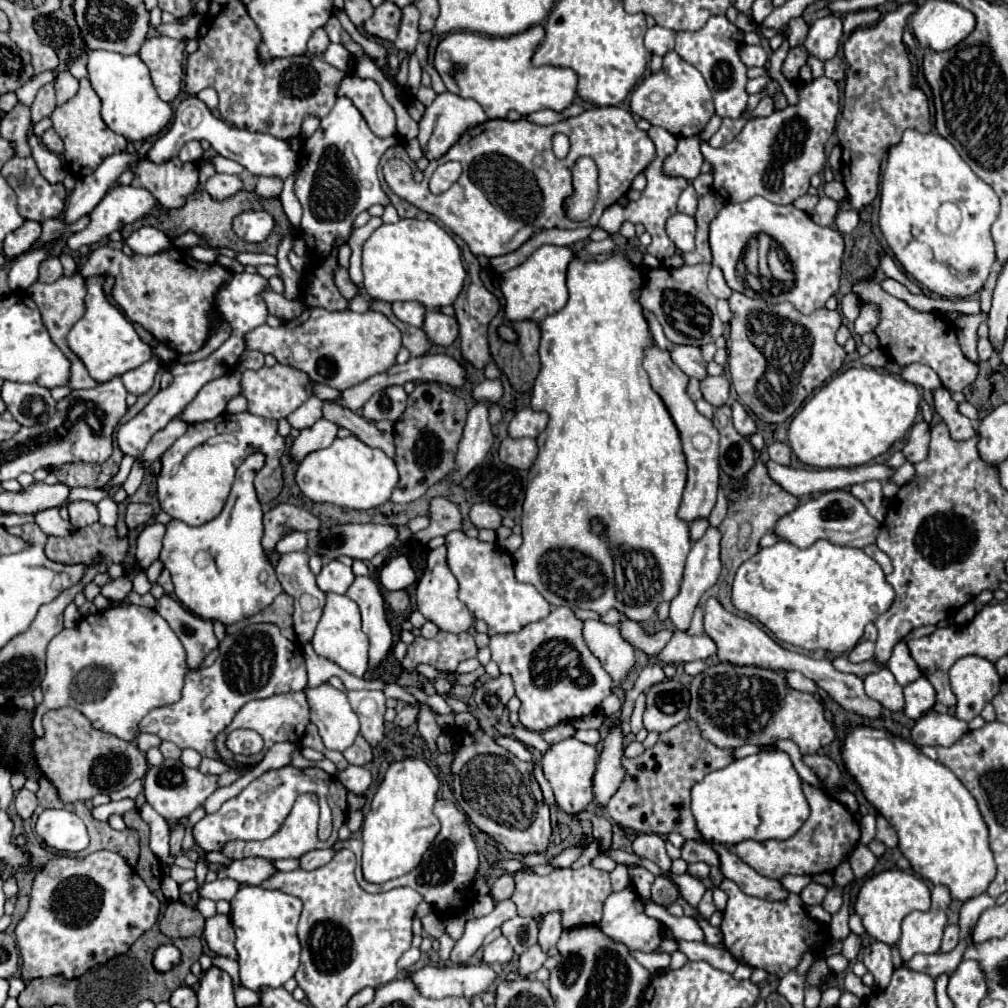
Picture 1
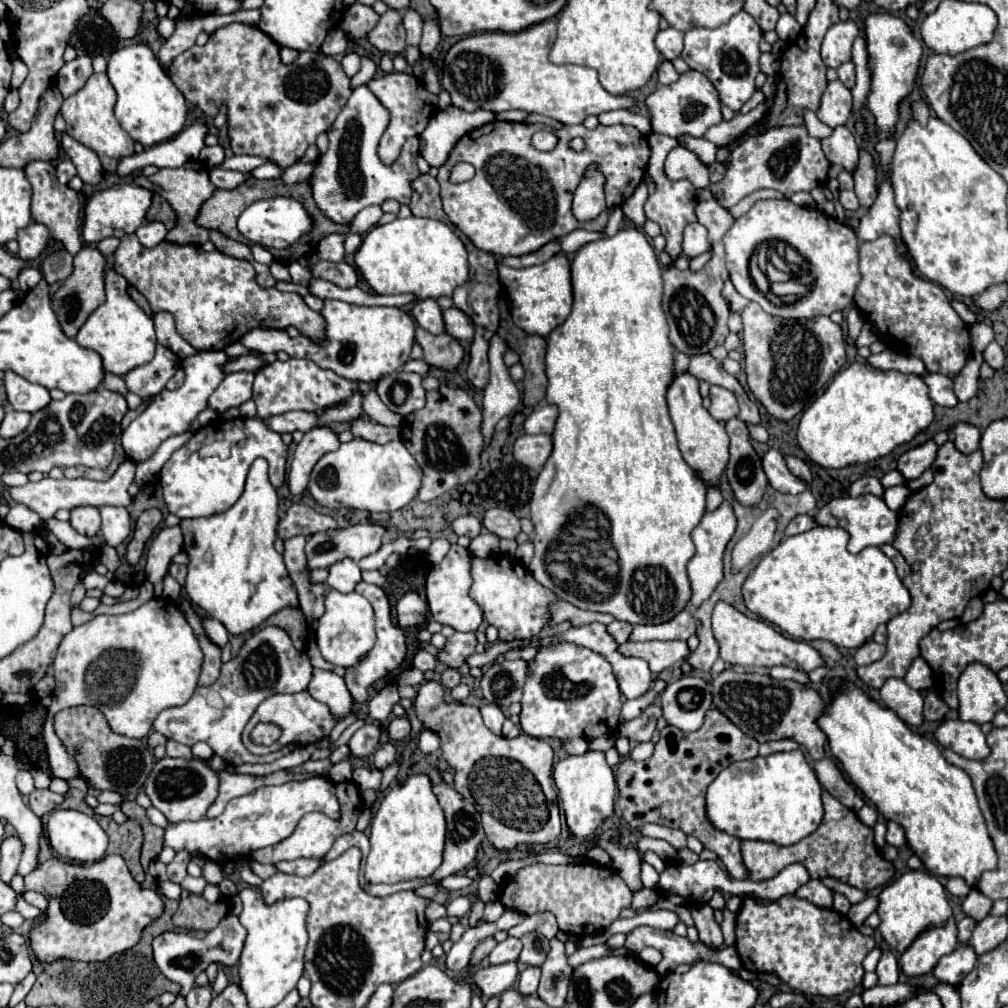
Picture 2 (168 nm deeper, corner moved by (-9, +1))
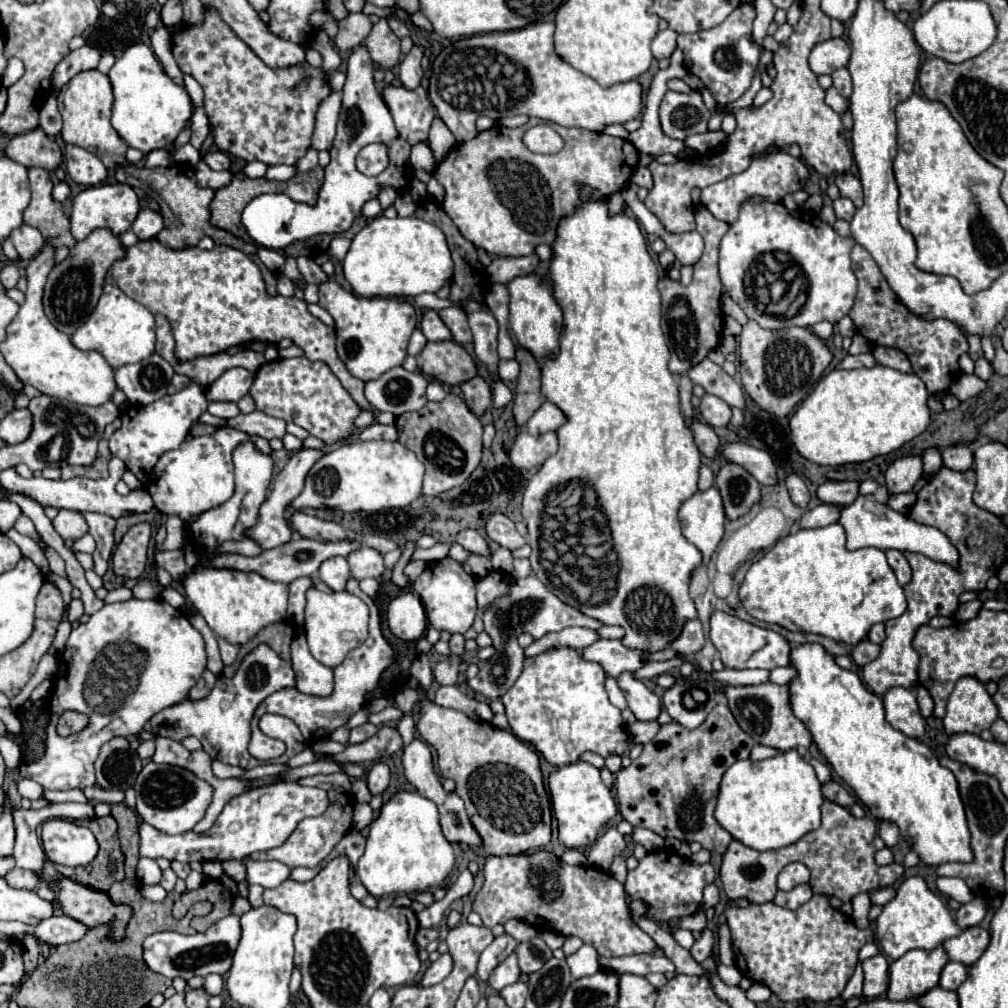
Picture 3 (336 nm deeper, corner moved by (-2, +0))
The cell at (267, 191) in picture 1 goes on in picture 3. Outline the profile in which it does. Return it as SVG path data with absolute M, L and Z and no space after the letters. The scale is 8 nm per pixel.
M310 148L306 152L306 156L302 160L298 160L298 164L296 164L298 172L308 172L308 170L312 170L316 166L318 166L318 150L314 150L314 148Z

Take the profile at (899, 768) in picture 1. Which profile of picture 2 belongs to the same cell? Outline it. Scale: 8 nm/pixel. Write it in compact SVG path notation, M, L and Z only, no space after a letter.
M847 685L843 693L835 693L833 703L827 705L825 715L819 717L819 727L825 731L831 753L839 759L849 781L885 819L895 821L905 829L909 847L923 861L927 871L943 877L961 877L975 889L983 871L997 869L997 853L977 805L971 777L963 769L947 763L933 741L913 733L891 709L881 707L853 685Z

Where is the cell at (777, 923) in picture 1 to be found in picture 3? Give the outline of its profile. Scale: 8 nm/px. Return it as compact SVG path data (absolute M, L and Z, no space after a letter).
M816 894L798 910L786 910L776 906L774 902L766 904L748 904L746 908L738 908L728 904L726 910L728 928L732 934L732 950L736 956L736 966L748 980L768 986L782 1002L828 1002L842 994L844 986L848 984L854 968L858 964L858 950L866 942L874 942L874 932L870 928L860 930L854 926L852 918L842 914L840 910L830 906L828 896Z

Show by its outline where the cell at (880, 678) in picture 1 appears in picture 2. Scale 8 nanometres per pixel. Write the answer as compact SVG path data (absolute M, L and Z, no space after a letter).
M891 677L879 689L881 701L895 711L905 723L921 725L923 723L923 697L919 691L911 689L903 679Z

